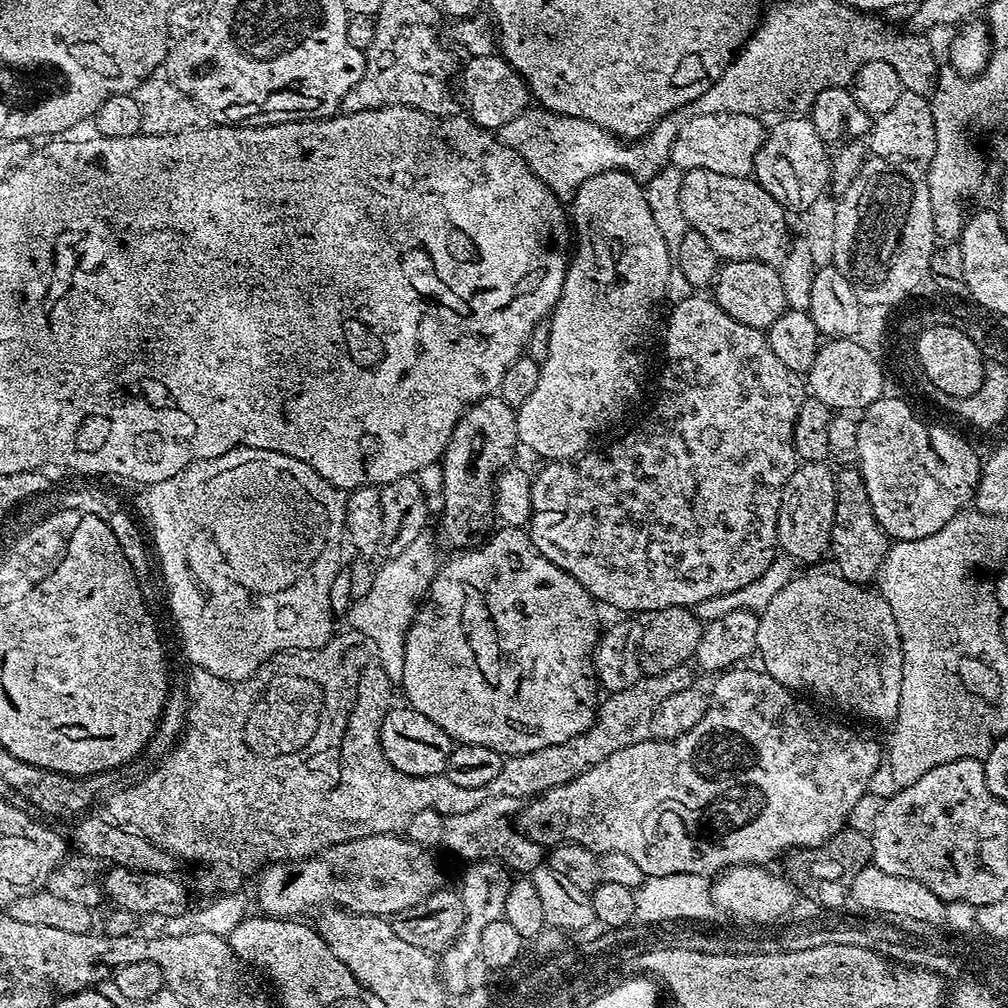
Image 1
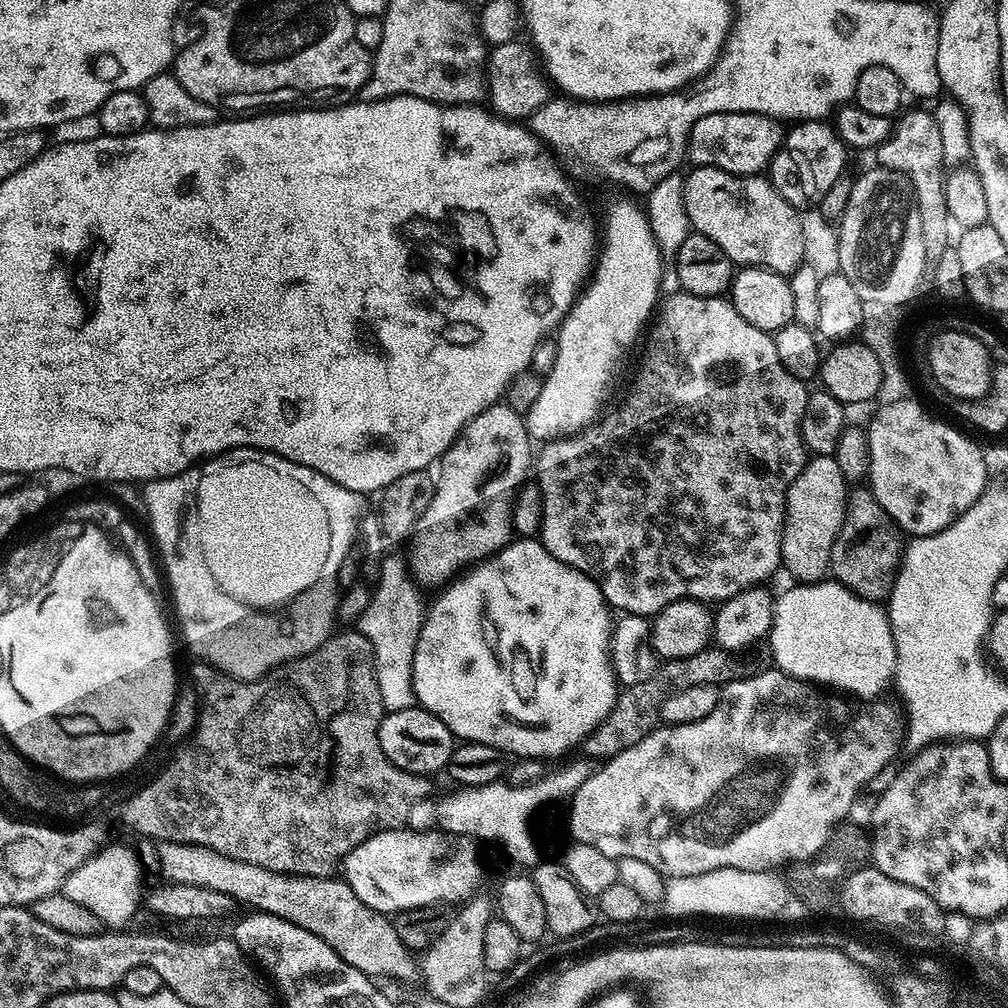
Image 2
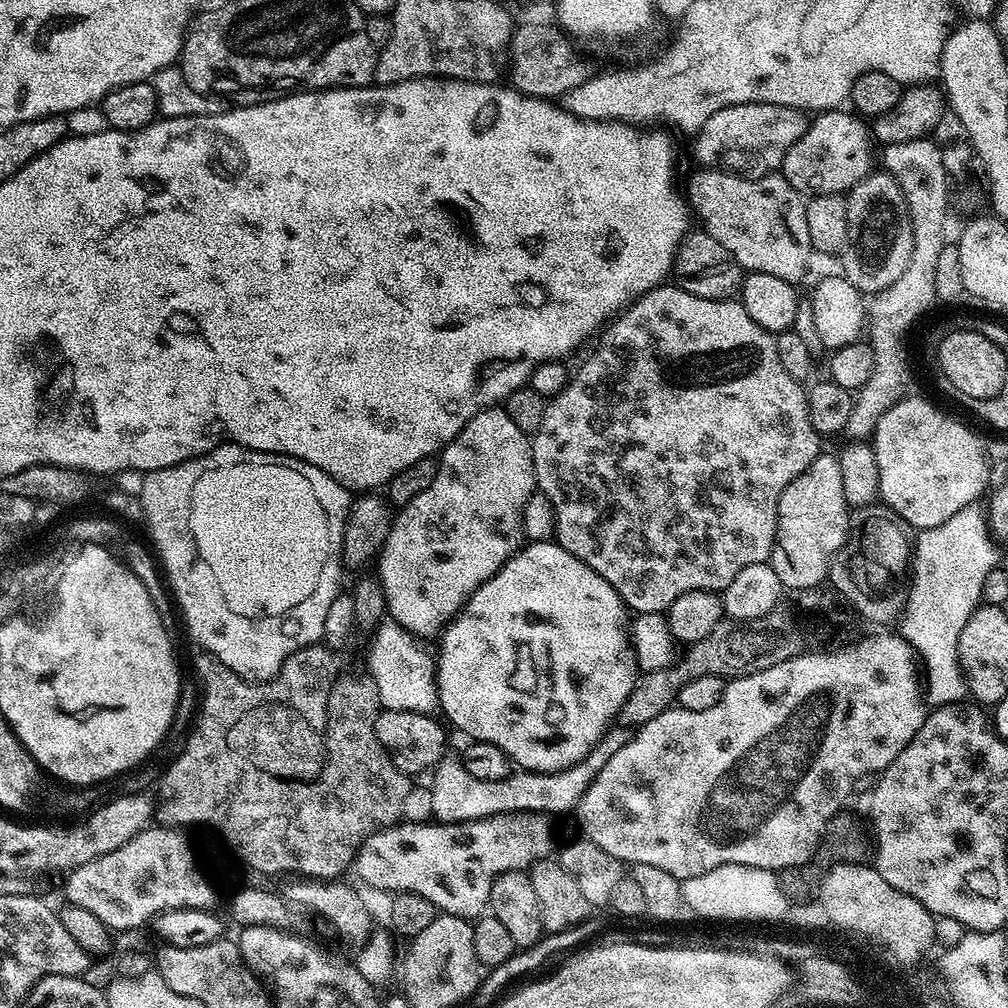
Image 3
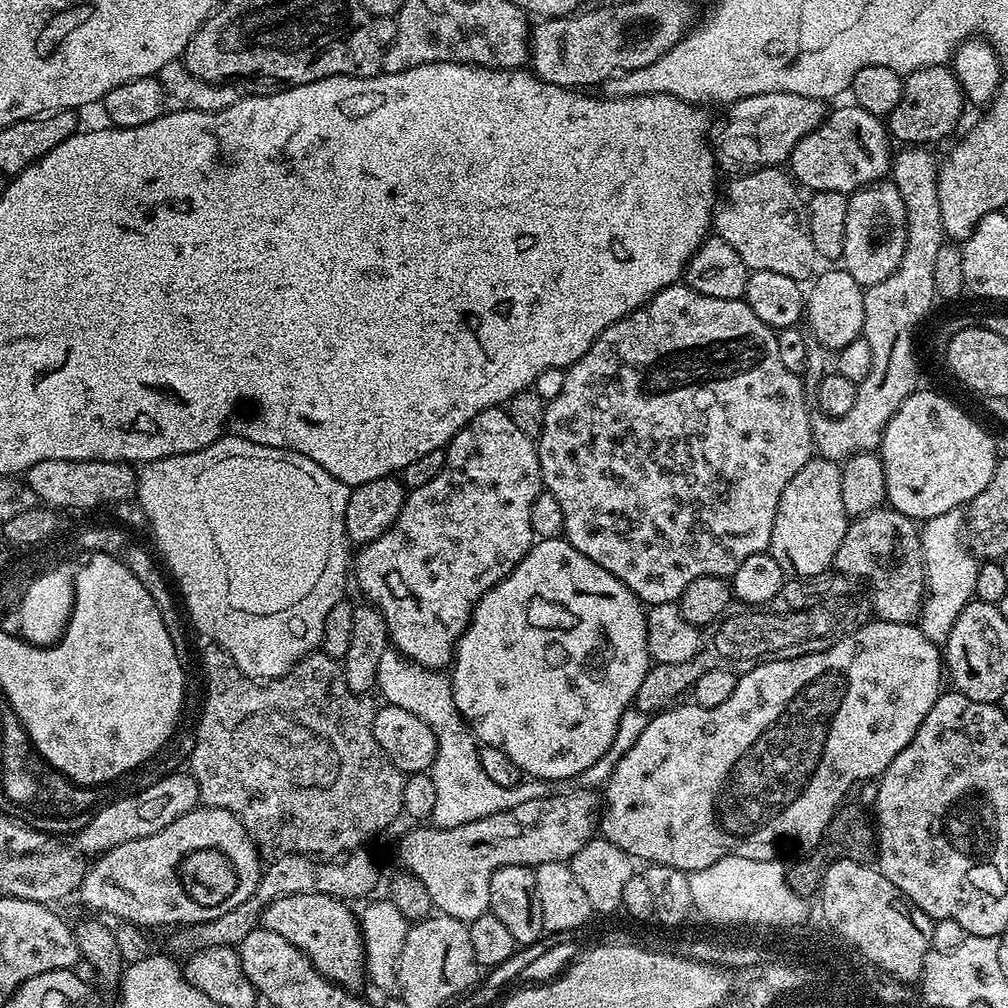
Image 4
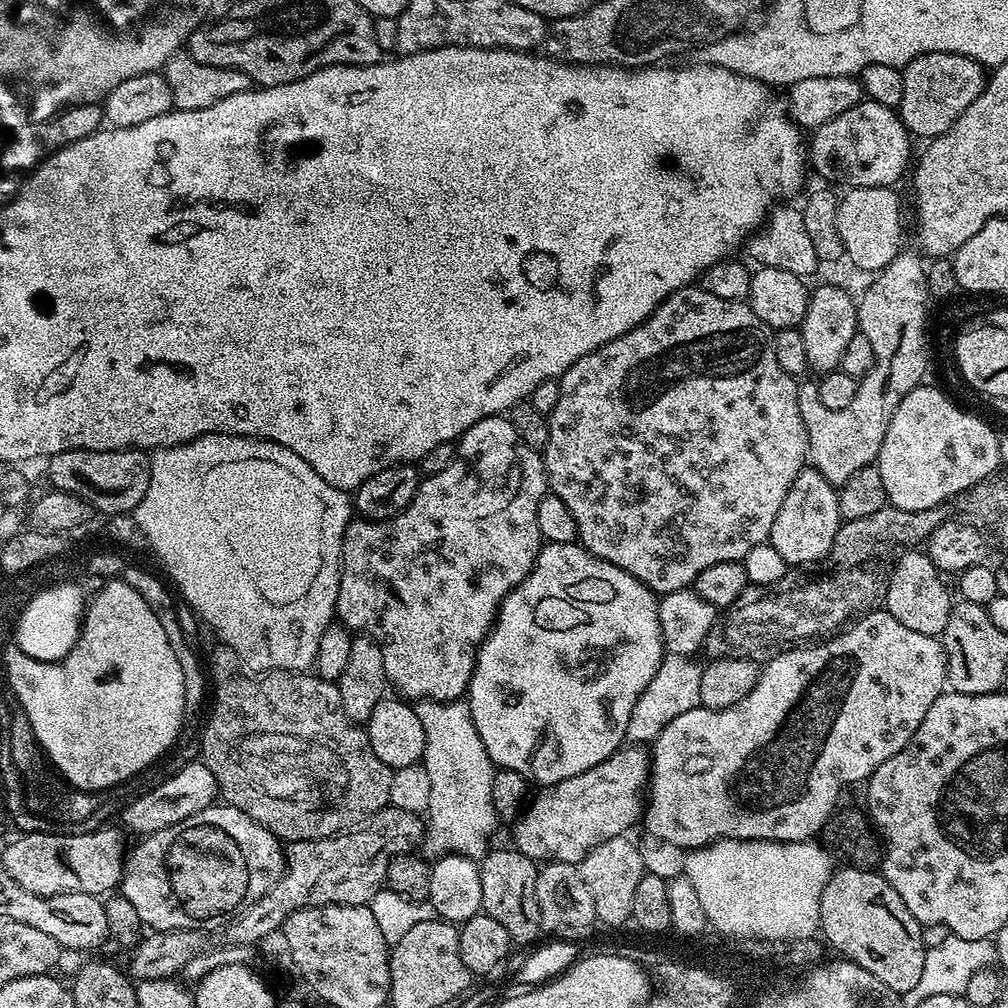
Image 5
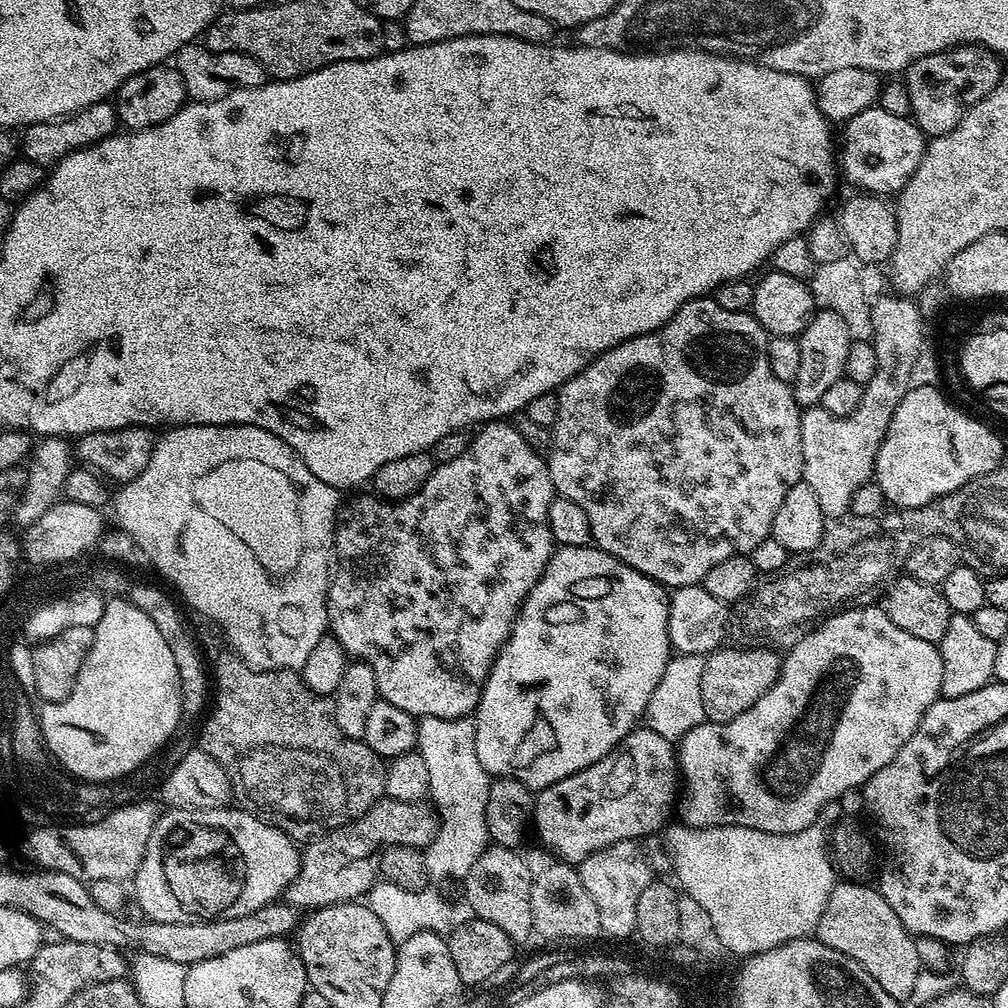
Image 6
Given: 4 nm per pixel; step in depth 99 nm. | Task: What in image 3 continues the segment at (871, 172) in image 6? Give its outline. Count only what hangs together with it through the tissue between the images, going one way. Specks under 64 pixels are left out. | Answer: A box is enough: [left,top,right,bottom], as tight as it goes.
[782,110,874,197]

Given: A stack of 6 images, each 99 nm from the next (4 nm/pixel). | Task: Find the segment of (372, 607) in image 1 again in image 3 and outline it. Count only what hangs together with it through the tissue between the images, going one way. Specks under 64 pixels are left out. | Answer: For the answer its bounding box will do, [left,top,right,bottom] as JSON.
[367,618,440,713]

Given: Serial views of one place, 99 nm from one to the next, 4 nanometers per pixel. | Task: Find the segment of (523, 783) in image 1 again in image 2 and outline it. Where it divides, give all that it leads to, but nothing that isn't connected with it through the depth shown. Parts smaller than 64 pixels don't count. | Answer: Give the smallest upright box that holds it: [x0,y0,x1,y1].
[583,646,754,758]

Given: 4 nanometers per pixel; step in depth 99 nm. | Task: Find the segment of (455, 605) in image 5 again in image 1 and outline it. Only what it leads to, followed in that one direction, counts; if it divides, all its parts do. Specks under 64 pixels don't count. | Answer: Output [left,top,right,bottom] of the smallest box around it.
[440,394,518,550]

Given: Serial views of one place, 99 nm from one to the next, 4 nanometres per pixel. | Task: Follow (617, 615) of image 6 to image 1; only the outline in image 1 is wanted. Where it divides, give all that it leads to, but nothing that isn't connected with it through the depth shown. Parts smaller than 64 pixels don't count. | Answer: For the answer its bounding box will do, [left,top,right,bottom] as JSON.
[402,527,598,757]

